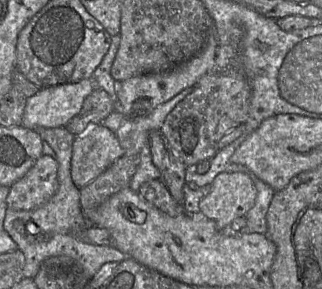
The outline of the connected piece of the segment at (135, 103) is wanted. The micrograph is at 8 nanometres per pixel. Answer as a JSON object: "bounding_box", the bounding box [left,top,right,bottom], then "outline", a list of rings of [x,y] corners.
{"bounding_box":[116,23,218,118],"outline":[[[213,23],[213,29],[207,36],[204,47],[189,60],[182,62],[166,72],[138,75],[117,82],[116,110],[120,111],[125,118],[145,116],[155,107],[170,100],[182,90],[194,87],[198,80],[214,67],[217,46],[218,41]]]}

